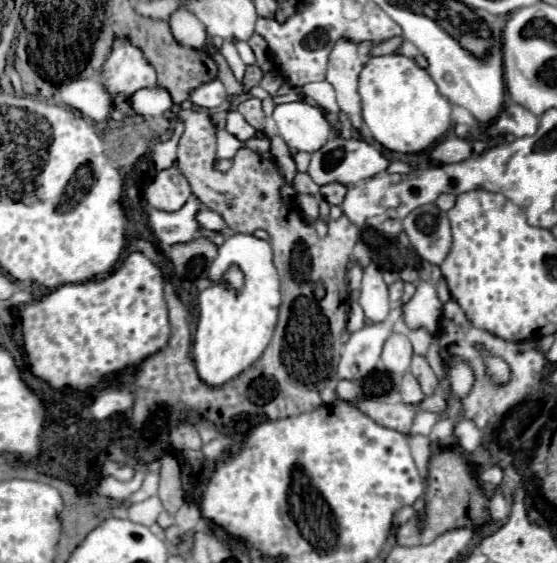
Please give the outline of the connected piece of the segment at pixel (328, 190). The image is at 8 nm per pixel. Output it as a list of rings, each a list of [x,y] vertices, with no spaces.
[[[325,184],[325,186],[321,186],[321,196],[329,204],[337,204],[337,206],[343,202],[345,192],[347,192],[347,188],[343,184]]]

